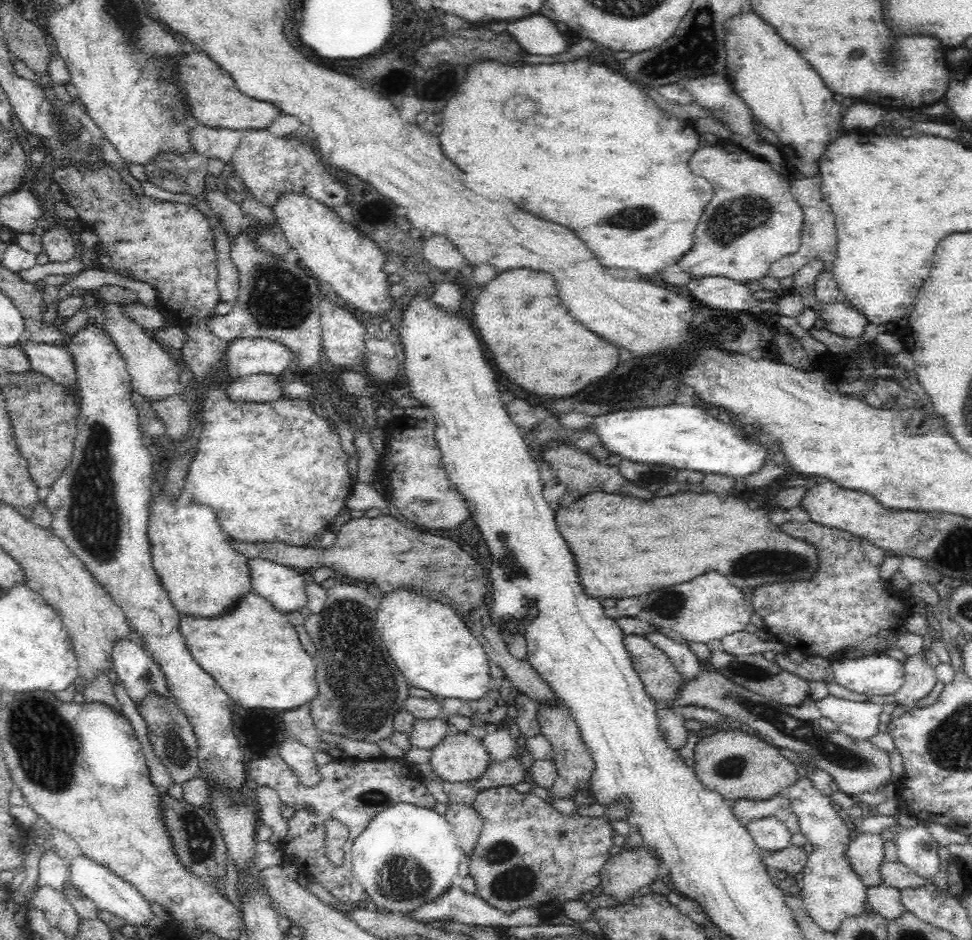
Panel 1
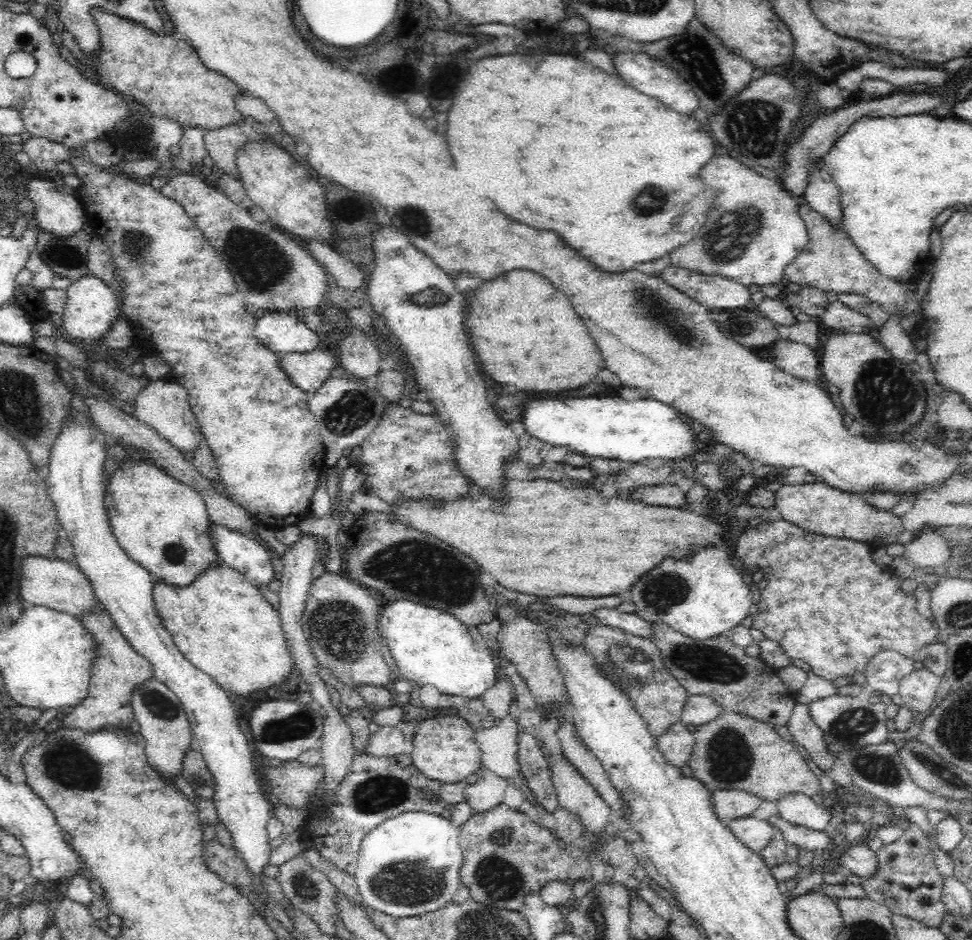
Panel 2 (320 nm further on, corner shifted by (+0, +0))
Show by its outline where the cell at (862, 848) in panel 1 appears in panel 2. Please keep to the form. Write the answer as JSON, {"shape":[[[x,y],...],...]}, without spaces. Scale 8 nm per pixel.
{"shape":[[[779,814],[769,815],[766,821],[780,831],[782,838],[788,843],[789,847],[802,850],[824,850],[828,849],[835,852],[836,845],[831,843],[826,835],[827,831],[818,831],[804,826],[792,824],[784,820]]]}

